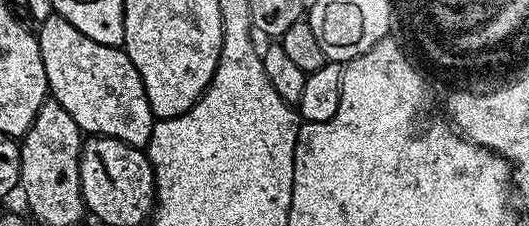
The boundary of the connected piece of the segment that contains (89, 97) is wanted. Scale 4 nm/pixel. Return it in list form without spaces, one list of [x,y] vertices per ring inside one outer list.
[[[60,16],[48,18],[47,21],[40,23],[37,43],[43,56],[43,68],[47,72],[52,101],[63,104],[63,108],[67,108],[71,120],[79,124],[82,132],[89,136],[118,138],[129,146],[148,147],[155,121],[153,109],[147,100],[143,80],[135,64],[131,64],[131,60],[125,55],[124,49],[99,44],[83,36],[79,28],[75,28],[66,18]]]

